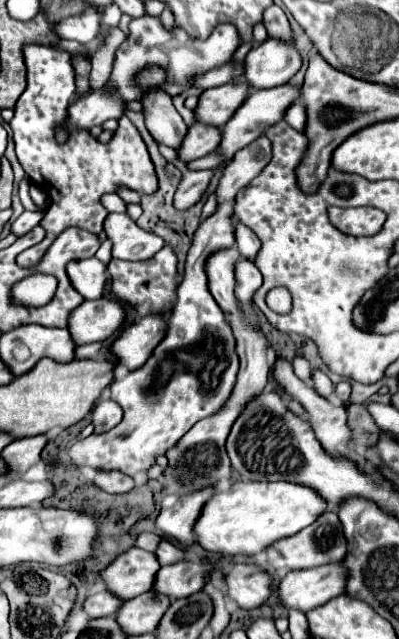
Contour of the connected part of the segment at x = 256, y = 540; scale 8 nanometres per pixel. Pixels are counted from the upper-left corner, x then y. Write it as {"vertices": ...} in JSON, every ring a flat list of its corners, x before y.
{"vertices":[[235,483,227,493,215,493,205,503,201,515,193,525,197,543,207,553,219,555,255,555,271,543,289,537,309,523,313,523,323,511,325,501,309,487,295,483]]}

